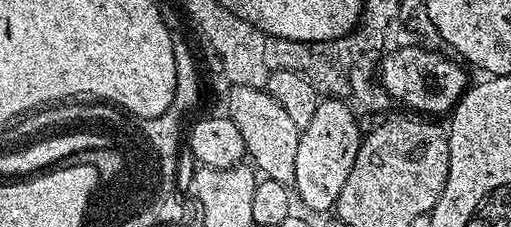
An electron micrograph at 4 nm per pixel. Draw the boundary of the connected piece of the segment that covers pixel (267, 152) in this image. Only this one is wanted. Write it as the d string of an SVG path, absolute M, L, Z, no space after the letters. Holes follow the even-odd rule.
M236 85L228 95L227 118L238 125L247 158L253 168L262 172L263 178L273 179L279 183L295 184L294 161L298 158L298 141L301 127L294 125L294 120L286 114L286 109L270 97L267 89L259 86ZM264 170L264 172L262 171Z

